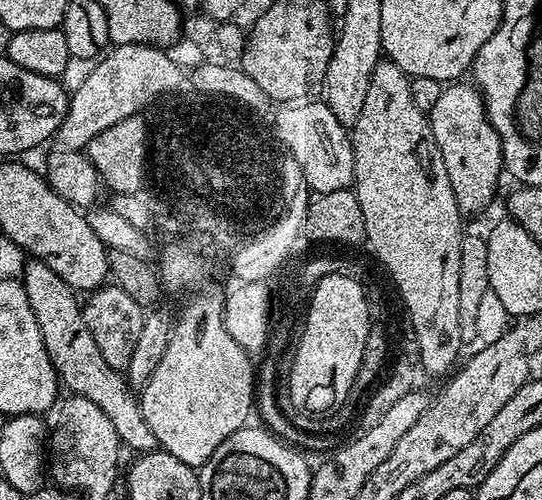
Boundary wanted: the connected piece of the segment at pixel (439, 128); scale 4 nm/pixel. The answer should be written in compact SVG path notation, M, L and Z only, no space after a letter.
M450 84L443 89L440 100L428 111L428 117L440 156L444 156L444 168L448 168L448 181L452 183L458 210L470 216L488 209L498 190L498 177L504 174L502 145L488 120L481 93L473 85L458 85L462 84Z

